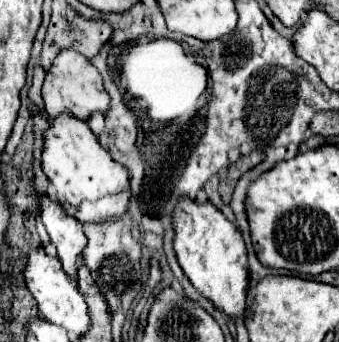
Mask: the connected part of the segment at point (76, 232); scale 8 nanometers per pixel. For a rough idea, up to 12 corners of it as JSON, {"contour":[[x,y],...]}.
{"contour":[[38,195],[42,223],[64,273],[76,277],[86,243],[82,223]]}

